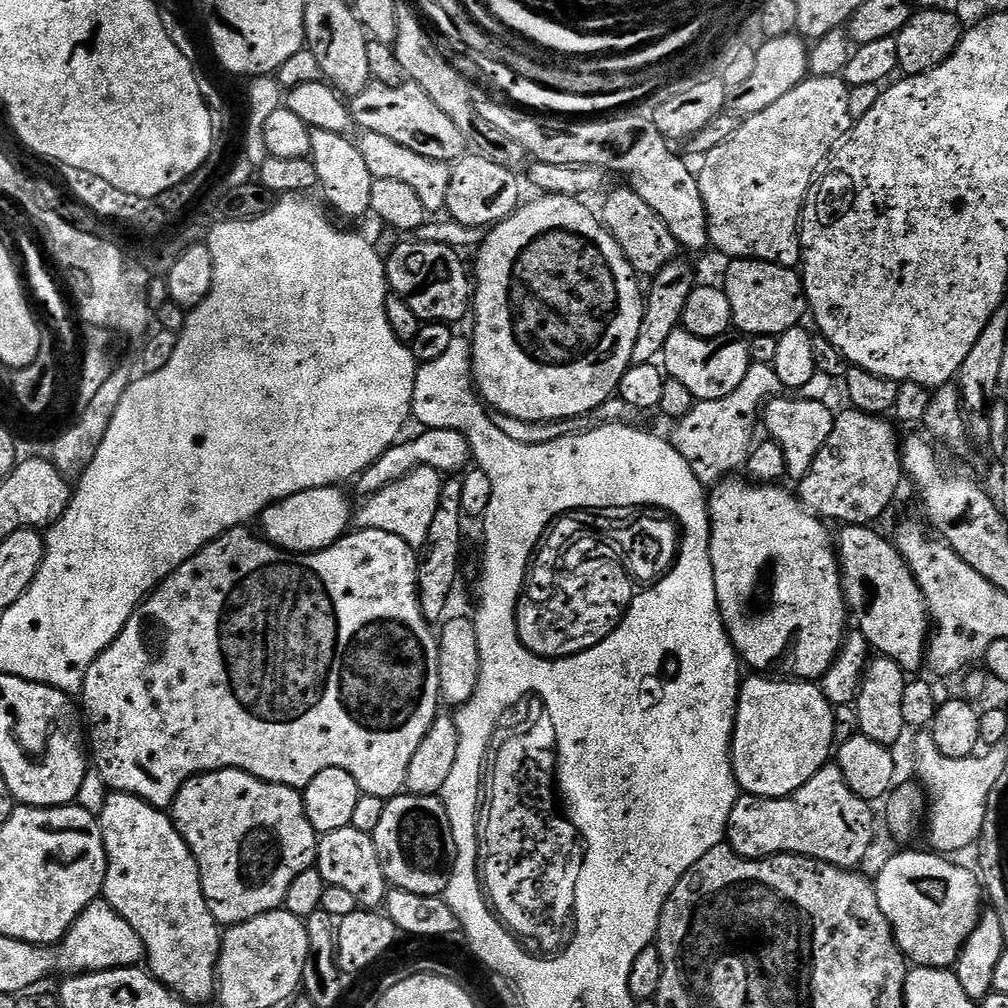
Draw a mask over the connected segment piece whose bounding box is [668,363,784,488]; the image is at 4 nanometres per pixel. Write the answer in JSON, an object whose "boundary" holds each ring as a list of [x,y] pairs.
{"boundary":[[[753,363],[751,366],[748,367],[748,370],[746,372],[745,378],[743,378],[741,385],[738,386],[737,390],[734,390],[732,395],[727,395],[726,398],[722,399],[710,399],[710,400],[702,400],[697,401],[695,407],[692,408],[690,414],[686,416],[686,418],[677,421],[673,426],[673,430],[671,433],[668,434],[668,439],[671,441],[672,445],[684,458],[687,462],[687,465],[690,466],[691,470],[694,472],[694,476],[698,478],[701,485],[703,485],[705,488],[712,488],[715,487],[717,484],[720,483],[721,480],[727,479],[736,468],[740,467],[740,469],[745,465],[745,462],[748,459],[748,455],[750,454],[751,450],[754,446],[754,441],[752,442],[754,438],[754,434],[756,432],[756,424],[758,428],[758,421],[760,418],[760,413],[762,410],[762,405],[769,399],[769,398],[775,398],[783,393],[783,388],[781,386],[781,379],[778,378],[778,374],[776,371],[773,370],[772,366],[770,364],[766,363]]]}

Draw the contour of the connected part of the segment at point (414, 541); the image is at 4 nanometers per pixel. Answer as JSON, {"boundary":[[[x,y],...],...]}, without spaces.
{"boundary":[[[416,468],[407,472],[398,482],[378,490],[363,501],[364,505],[354,512],[354,524],[357,529],[386,530],[386,534],[398,534],[402,542],[420,550],[426,542],[430,522],[435,521],[438,510],[439,494],[442,483],[441,473],[433,468]]]}

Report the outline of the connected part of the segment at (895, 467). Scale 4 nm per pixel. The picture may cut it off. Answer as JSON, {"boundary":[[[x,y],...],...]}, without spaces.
{"boundary":[[[847,410],[839,413],[834,422],[834,430],[830,430],[830,438],[826,438],[826,446],[818,450],[818,458],[814,458],[814,466],[810,466],[810,474],[799,481],[798,499],[808,511],[825,521],[841,520],[841,525],[867,524],[875,525],[876,519],[887,510],[900,488],[902,480],[902,440],[883,416],[871,416],[865,412]]]}

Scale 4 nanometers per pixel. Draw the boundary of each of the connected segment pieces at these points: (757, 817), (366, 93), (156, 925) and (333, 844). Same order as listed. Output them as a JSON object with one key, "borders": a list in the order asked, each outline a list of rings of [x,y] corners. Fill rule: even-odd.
{"borders":[[[[829,762],[792,796],[767,800],[761,796],[741,795],[728,819],[726,840],[739,856],[744,856],[747,860],[763,860],[765,856],[785,854],[809,856],[811,860],[821,860],[839,868],[856,870],[861,867],[859,864],[867,858],[868,851],[876,840],[876,816],[872,813],[872,808],[869,801],[858,798],[858,794],[854,794],[854,790],[846,786],[846,778],[842,778],[839,766],[835,762]]],[[[369,83],[357,96],[351,97],[350,107],[352,122],[357,129],[382,134],[382,138],[390,138],[390,142],[398,142],[398,146],[422,154],[422,158],[455,162],[465,155],[466,141],[458,126],[454,126],[454,122],[450,122],[450,118],[446,118],[446,114],[442,114],[442,110],[438,110],[438,106],[434,106],[428,95],[414,83],[395,84],[393,88]]],[[[109,791],[108,797],[106,798],[106,806],[100,813],[98,813],[98,819],[100,821],[100,829],[102,830],[104,845],[106,846],[106,858],[108,859],[102,896],[122,919],[126,922],[130,922],[130,926],[134,926],[134,930],[138,932],[138,938],[142,938],[147,971],[151,972],[154,979],[158,982],[162,982],[166,985],[171,992],[175,992],[177,996],[181,996],[189,1006],[204,1004],[211,998],[211,996],[213,999],[218,992],[216,965],[220,962],[222,928],[221,925],[217,924],[214,914],[208,905],[208,900],[204,896],[202,882],[200,881],[200,871],[198,870],[198,862],[194,858],[194,854],[188,848],[187,842],[182,838],[182,834],[176,829],[175,820],[172,819],[171,815],[169,815],[165,809],[150,806],[150,802],[146,802],[134,794],[114,791]]],[[[351,826],[323,833],[316,845],[314,867],[322,874],[325,885],[341,887],[351,893],[361,909],[376,910],[383,905],[384,895],[388,893],[390,885],[384,877],[376,843],[369,833],[354,830]]]]}

